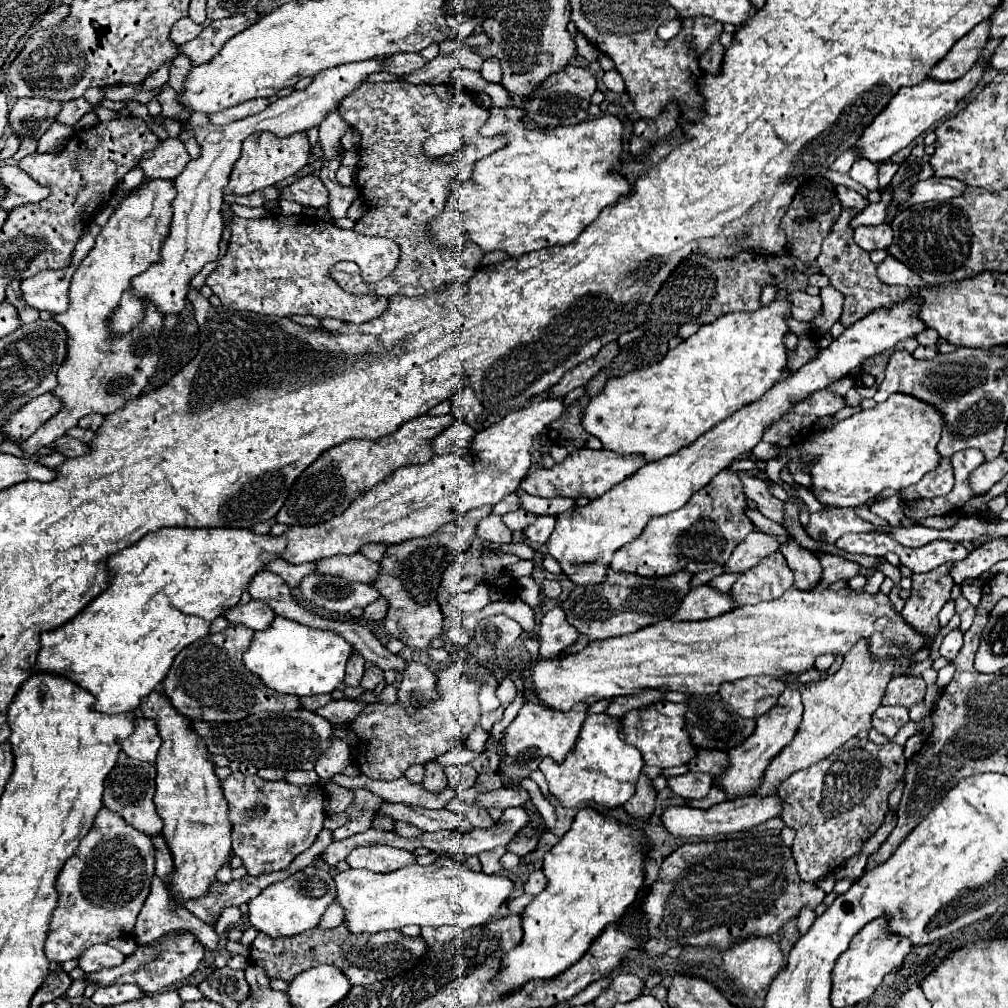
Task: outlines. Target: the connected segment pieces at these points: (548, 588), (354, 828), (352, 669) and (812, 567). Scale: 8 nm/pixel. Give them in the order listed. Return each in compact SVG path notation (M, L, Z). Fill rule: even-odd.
M544 580L544 582L542 582L542 594L544 594L546 598L554 600L554 598L560 596L560 592L562 592L562 588L560 588L560 582L558 582L558 580Z
M358 788L358 790L352 790L352 792L354 792L354 804L346 810L352 816L352 820L332 832L334 840L344 840L344 838L350 838L358 832L366 832L372 826L374 806L378 806L378 802L382 802L380 796L376 796L368 790Z
M354 650L354 654L350 654L348 664L346 664L346 686L358 686L364 674L364 658L360 652Z
M792 538L780 546L790 570L794 572L794 588L798 590L812 590L822 580L822 566L820 560L810 552L798 546Z

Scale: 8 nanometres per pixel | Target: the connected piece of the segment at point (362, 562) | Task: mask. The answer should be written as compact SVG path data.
M362 554L332 556L332 558L322 558L316 562L316 574L340 576L344 580L364 582L364 584L372 584L378 570L380 566Z

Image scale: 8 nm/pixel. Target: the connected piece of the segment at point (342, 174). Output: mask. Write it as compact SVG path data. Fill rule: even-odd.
M340 166L338 172L336 172L336 180L344 186L354 186L356 184L356 172L352 168L346 168L346 166Z

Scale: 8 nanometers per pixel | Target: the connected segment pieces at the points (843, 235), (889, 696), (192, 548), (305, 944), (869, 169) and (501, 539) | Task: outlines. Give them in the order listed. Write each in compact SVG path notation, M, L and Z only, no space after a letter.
M844 208L840 212L840 216L836 218L830 234L824 238L822 252L816 260L820 272L830 278L830 286L834 286L844 296L844 310L842 310L840 322L846 328L852 326L854 322L858 322L860 318L864 318L866 314L870 314L878 308L890 308L898 302L904 302L910 296L908 288L886 286L884 282L880 282L878 276L876 276L876 266L870 262L868 252L864 252L860 246L854 246L854 240L852 240L854 232L850 228L850 220L858 214L860 214L860 210L854 210L854 208Z
M896 676L890 680L882 704L910 708L912 704L924 700L924 692L926 692L926 684L920 676Z
M162 528L156 534L148 534L138 544L128 546L126 550L116 552L114 556L110 556L108 568L110 568L114 580L112 580L110 588L102 596L96 596L78 616L74 616L62 628L48 630L48 632L40 634L40 650L38 650L38 658L36 658L36 664L32 668L32 674L48 672L48 674L58 674L58 676L64 676L64 678L72 680L74 684L82 686L84 690L88 690L96 698L96 702L94 702L94 710L96 712L102 712L102 714L126 714L126 712L132 712L132 710L136 710L140 706L142 698L146 698L162 682L162 678L168 674L168 670L170 670L170 666L174 662L174 656L182 648L192 644L194 640L204 638L210 632L210 622L214 618L222 616L224 608L234 606L240 600L244 588L250 584L252 576L264 564L276 560L278 552L282 552L284 548L286 548L286 538L282 538L282 536L270 536L270 534L260 536L260 534L254 534L250 530L240 530L240 528Z
M344 926L332 930L306 930L294 938L270 938L266 934L258 934L250 946L250 964L260 966L266 976L280 978L290 982L302 970L308 970L318 964L336 966L352 984L374 984L378 980L386 980L402 970L408 970L418 962L424 954L426 942L422 938L404 936L400 930L388 930L378 934L350 934Z
M858 158L848 174L852 180L860 182L868 190L880 190L880 186L878 186L878 164L866 162L864 158Z
M486 516L484 520L480 520L476 534L486 540L486 542L494 542L494 544L510 544L512 542L512 530L502 522L500 516Z

